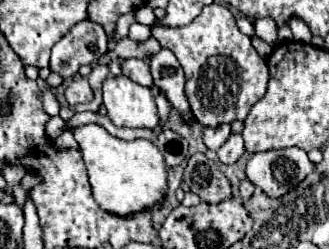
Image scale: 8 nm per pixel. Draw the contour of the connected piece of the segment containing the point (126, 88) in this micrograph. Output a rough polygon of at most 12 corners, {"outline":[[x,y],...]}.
{"outline":[[124,75],[104,81],[116,127],[160,125],[152,91]]}

